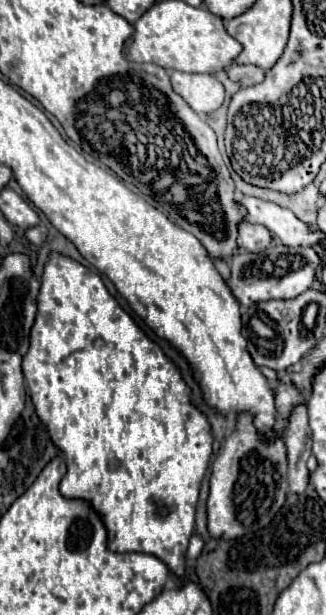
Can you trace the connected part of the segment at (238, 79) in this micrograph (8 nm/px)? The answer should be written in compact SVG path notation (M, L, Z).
M231 65L227 71L227 77L235 83L239 83L241 87L253 85L253 83L261 83L261 79L265 77L265 71L261 71L259 67L253 65Z

